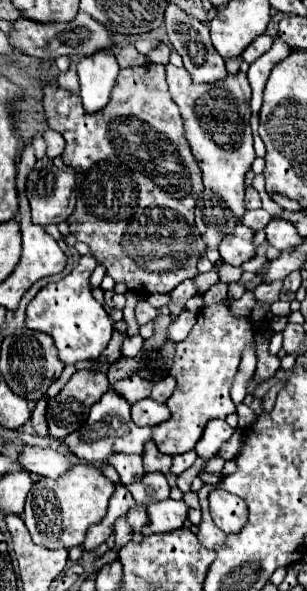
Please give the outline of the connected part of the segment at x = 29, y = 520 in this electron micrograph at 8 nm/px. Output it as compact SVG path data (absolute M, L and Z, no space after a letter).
M92 464L72 466L64 478L50 480L42 478L32 484L32 490L26 498L24 508L24 524L30 530L34 544L40 544L48 550L56 548L72 548L82 546L86 532L96 522L102 522L108 510L108 500L114 492L114 484Z

